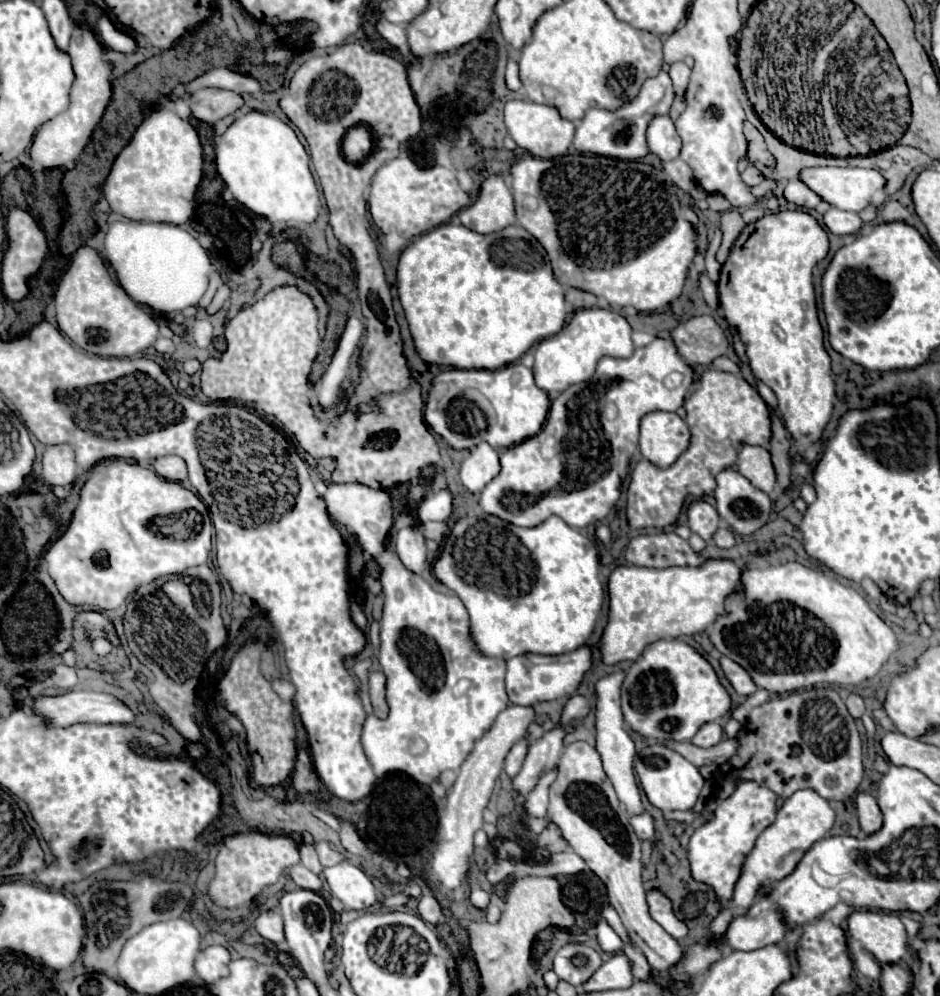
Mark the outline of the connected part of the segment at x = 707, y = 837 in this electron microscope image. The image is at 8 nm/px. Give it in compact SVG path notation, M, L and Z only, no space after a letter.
M745 781L737 787L737 791L721 801L715 809L715 819L697 827L689 839L689 863L691 873L697 881L711 885L719 897L719 901L727 901L733 895L735 881L739 879L741 865L747 853L753 849L755 839L775 821L777 813L777 795L771 789L757 785L755 781Z

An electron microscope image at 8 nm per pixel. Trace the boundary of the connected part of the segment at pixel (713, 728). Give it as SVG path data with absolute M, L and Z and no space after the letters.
M711 721L711 723L705 723L705 725L697 731L697 735L691 739L691 743L697 745L697 747L713 747L713 745L717 745L721 739L723 739L723 729L721 729L721 725L715 723L715 721Z

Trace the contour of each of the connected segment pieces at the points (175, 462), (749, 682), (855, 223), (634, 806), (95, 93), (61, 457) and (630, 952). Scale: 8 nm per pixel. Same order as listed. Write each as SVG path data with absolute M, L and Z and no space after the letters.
M165 455L155 459L153 469L157 475L169 479L169 481L185 481L187 479L187 465L177 455Z
M721 657L719 661L721 661L721 667L725 671L725 677L731 681L731 685L735 687L735 691L739 695L753 695L759 689L757 683L751 679L751 675L739 663L735 663L729 657Z
M831 207L825 215L823 215L823 225L827 227L829 233L835 235L849 235L849 233L857 233L863 225L861 217L857 213L851 211L841 211L837 207Z
M617 669L615 673L599 679L599 683L597 683L597 695L599 695L597 711L595 711L595 717L597 717L597 751L603 759L603 769L605 769L607 777L611 779L619 801L627 807L627 813L629 813L629 819L631 819L631 825L633 825L637 837L641 841L655 841L653 839L655 837L655 819L643 807L641 793L639 793L639 787L635 781L635 769L633 769L635 743L629 737L629 733L625 731L625 719L623 719L621 705L619 705L619 689L621 689L623 677L625 677L625 673L621 669Z
M77 25L67 53L73 61L73 69L77 75L71 87L71 105L67 111L59 113L57 117L49 119L47 123L39 127L33 147L31 147L33 159L39 161L43 167L69 167L71 169L75 161L81 157L83 149L91 143L93 131L99 127L105 115L105 109L109 107L111 97L113 97L113 85L111 85L113 65L105 59L105 49L93 29Z
M51 445L47 447L41 461L41 479L47 485L73 485L79 477L73 449L69 445Z
M623 949L623 953L631 961L633 977L635 979L647 979L647 959L645 959L645 955L641 951L637 951L637 949Z

